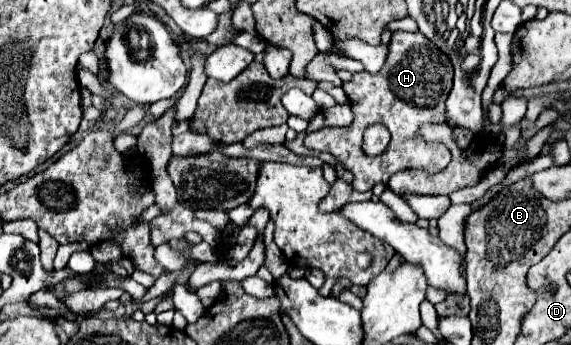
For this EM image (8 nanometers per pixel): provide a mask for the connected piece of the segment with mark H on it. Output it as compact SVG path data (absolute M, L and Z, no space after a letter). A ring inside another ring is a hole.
M394 32L390 38L390 44L388 44L388 56L386 56L382 70L376 74L371 74L366 70L356 72L356 74L352 74L352 80L342 84L342 88L350 100L352 112L354 112L354 122L344 128L326 127L316 130L306 136L304 144L310 150L332 154L338 160L338 164L342 164L348 172L354 174L352 186L358 192L372 190L372 186L378 182L388 182L390 176L394 176L400 170L418 168L424 172L440 172L450 162L450 150L442 144L424 142L418 134L418 128L424 122L444 122L444 102L446 102L446 96L450 94L450 88L452 88L452 76L454 76L454 72L452 72L450 58L434 42L430 42L422 32ZM372 124L384 124L392 134L388 148L378 156L366 156L366 152L362 150L364 130Z

